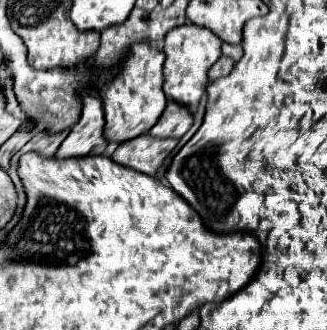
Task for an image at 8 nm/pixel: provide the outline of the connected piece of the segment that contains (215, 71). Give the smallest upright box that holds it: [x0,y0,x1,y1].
[208,56,234,82]

